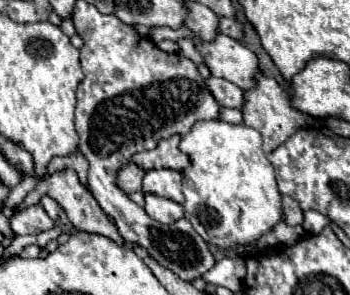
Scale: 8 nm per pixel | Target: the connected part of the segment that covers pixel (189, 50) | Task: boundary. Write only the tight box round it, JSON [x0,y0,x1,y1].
[179,39,203,63]

